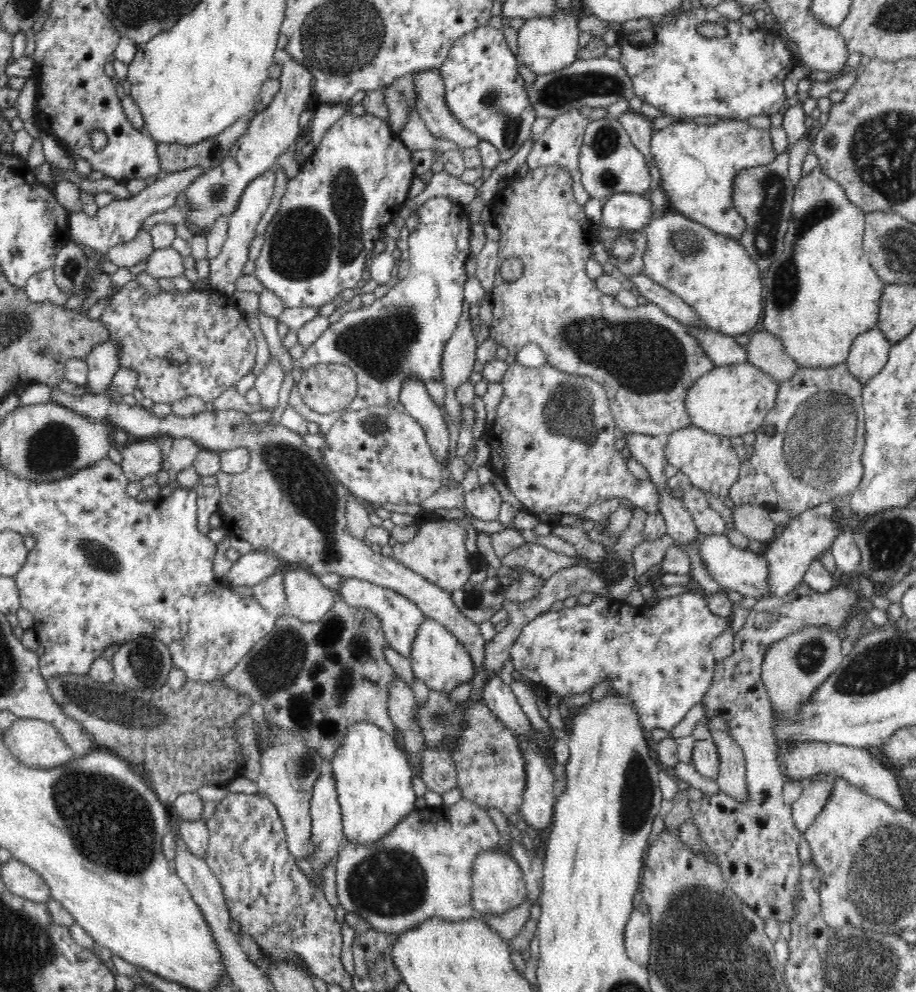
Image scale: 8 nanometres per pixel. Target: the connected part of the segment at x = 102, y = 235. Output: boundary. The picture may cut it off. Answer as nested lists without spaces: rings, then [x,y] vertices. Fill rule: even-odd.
[[[192,166],[188,170],[166,174],[164,178],[160,178],[151,185],[146,185],[138,194],[135,194],[129,199],[114,198],[108,206],[99,208],[96,214],[92,217],[84,212],[72,214],[69,217],[69,240],[70,242],[80,243],[99,254],[105,255],[108,248],[112,248],[122,242],[130,242],[138,236],[138,232],[144,226],[144,220],[154,214],[172,208],[175,206],[175,200],[180,191],[186,190],[187,186],[200,174],[204,173],[201,166]]]

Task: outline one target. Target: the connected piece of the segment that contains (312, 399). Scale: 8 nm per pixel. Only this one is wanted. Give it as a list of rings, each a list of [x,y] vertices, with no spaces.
[[[318,364],[307,368],[296,385],[302,402],[314,413],[322,415],[347,410],[358,392],[354,370],[340,364]]]

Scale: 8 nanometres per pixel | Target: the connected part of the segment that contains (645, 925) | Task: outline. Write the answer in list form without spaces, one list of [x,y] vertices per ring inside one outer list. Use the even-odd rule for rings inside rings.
[[[634,909],[624,931],[624,944],[630,960],[646,965],[651,952],[651,920],[648,910]]]

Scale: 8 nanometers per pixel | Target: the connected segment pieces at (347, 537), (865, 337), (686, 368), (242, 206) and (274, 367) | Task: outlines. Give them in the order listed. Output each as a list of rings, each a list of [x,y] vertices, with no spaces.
[[[56,387],[52,389],[50,401],[64,405],[83,418],[110,423],[128,435],[140,438],[188,437],[201,448],[216,452],[246,447],[250,451],[246,470],[236,474],[220,470],[215,474],[220,490],[218,512],[223,518],[222,527],[229,535],[246,540],[254,551],[273,553],[286,564],[304,564],[318,577],[334,572],[341,577],[362,579],[402,594],[426,617],[434,619],[456,636],[471,656],[475,670],[482,670],[487,641],[482,637],[479,623],[460,613],[460,607],[454,603],[450,593],[399,564],[394,557],[374,552],[346,530],[345,502],[350,492],[334,478],[321,451],[310,448],[302,435],[281,424],[253,424],[247,414],[236,410],[205,411],[192,417],[170,414],[158,418],[142,406],[130,406],[123,401],[116,403],[107,392],[74,397]]]
[[[872,328],[858,336],[852,344],[847,359],[848,370],[863,385],[877,375],[887,363],[891,343],[878,328]]]
[[[560,166],[530,170],[522,178],[510,178],[506,186],[498,191],[496,198],[501,207],[494,212],[487,212],[487,216],[501,230],[498,258],[500,262],[512,256],[522,260],[524,272],[514,282],[506,282],[499,274],[495,276],[491,299],[496,342],[516,356],[524,346],[537,345],[551,366],[564,373],[590,377],[606,387],[619,435],[638,433],[665,438],[675,431],[690,427],[686,394],[698,378],[716,366],[687,328],[674,318],[667,317],[656,304],[648,302],[634,309],[626,308],[618,302],[618,298],[603,294],[595,282],[588,278],[585,266],[592,257],[597,225],[588,218],[585,208],[577,203],[570,173]]]
[[[272,168],[252,180],[246,186],[244,192],[242,192],[236,208],[229,216],[227,238],[221,248],[221,252],[217,257],[209,260],[209,278],[211,280],[212,291],[220,292],[227,297],[231,297],[236,291],[236,279],[241,276],[242,268],[244,268],[244,264],[249,259],[248,248],[255,234],[256,225],[260,222],[260,218],[262,218],[264,212],[266,212],[266,208],[268,208],[268,204],[272,200],[272,194],[274,194],[275,171],[276,168]]]
[[[271,357],[269,364],[256,377],[255,389],[259,392],[264,411],[272,413],[280,404],[280,386],[284,382],[284,371],[276,358]]]

